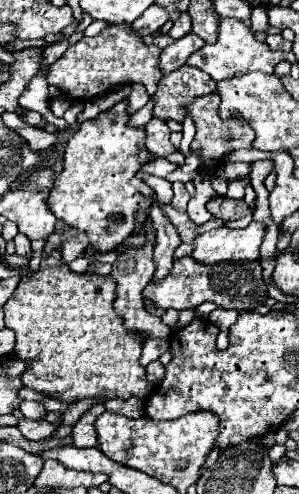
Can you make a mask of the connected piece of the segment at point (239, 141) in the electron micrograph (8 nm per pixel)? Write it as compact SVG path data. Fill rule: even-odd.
M216 93L196 97L186 113L192 115L196 125L196 137L192 143L192 151L200 151L202 157L222 161L222 157L234 149L250 149L252 147L252 129L244 125L244 121L220 121L218 117L220 97Z

